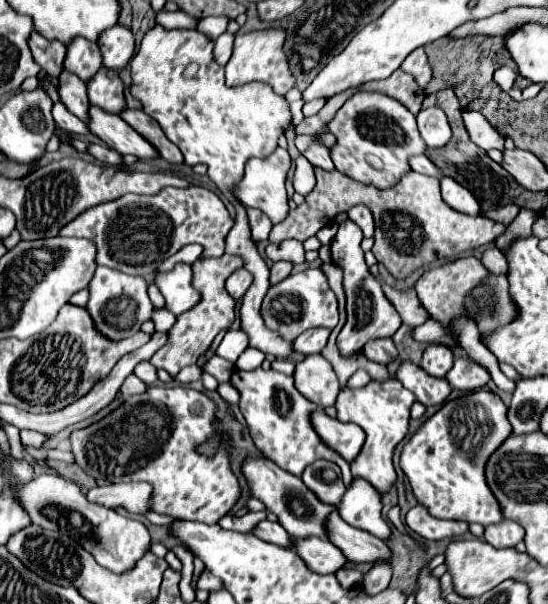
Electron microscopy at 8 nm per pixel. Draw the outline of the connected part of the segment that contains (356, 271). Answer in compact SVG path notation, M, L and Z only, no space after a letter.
M347 219L339 225L337 237L331 243L331 259L337 267L343 269L343 289L345 289L345 297L347 297L347 323L337 337L337 345L343 355L351 355L353 351L363 349L363 343L367 343L369 339L391 337L401 325L401 317L397 313L393 317L391 303L385 297L385 293L379 285L379 279L371 275L371 271L363 259L363 251L359 247L361 239L363 239L361 229L351 219Z

